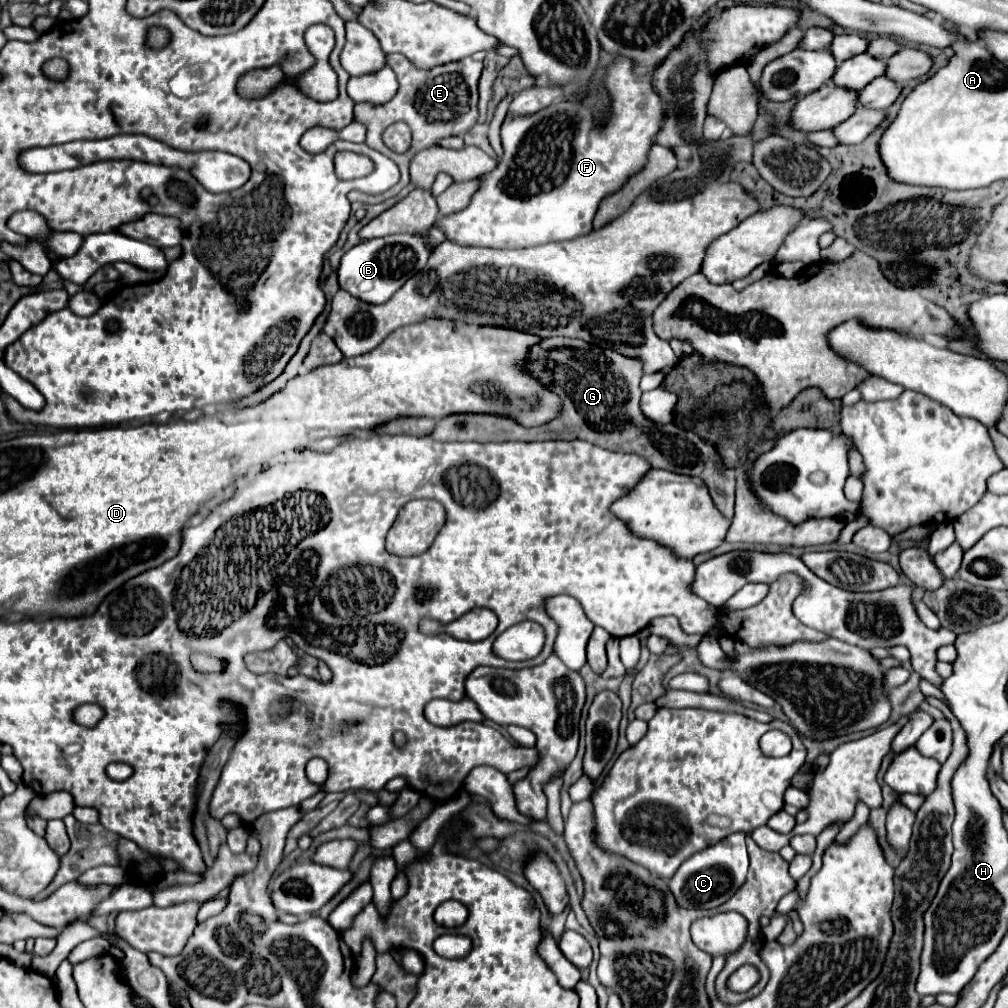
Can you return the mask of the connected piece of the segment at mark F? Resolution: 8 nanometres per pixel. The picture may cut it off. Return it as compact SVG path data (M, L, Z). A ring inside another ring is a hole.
M618 57L614 65L610 65L606 87L614 105L610 121L604 129L594 127L592 113L580 101L560 101L536 115L506 119L502 123L504 155L500 157L496 169L478 177L480 187L472 195L472 201L466 209L436 221L436 227L446 235L446 239L468 247L520 249L590 233L600 199L620 189L628 175L644 167L648 149L654 145L654 135L666 117L662 99L650 87L650 75L642 79L634 77L632 63L624 61L624 57Z

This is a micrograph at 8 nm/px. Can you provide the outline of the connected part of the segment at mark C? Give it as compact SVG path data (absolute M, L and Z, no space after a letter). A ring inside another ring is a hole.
M732 833L720 843L692 855L684 865L680 865L678 873L670 879L670 891L676 897L680 907L688 909L714 909L728 901L736 889L746 881L748 871L748 853L746 853L746 833Z

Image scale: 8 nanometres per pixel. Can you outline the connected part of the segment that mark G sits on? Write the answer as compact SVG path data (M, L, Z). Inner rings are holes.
M548 337L542 339L540 343L532 345L528 351L528 359L522 363L524 373L528 373L532 379L540 381L546 385L548 391L558 395L562 399L562 409L556 419L542 427L522 427L516 419L496 415L496 413L460 413L460 415L446 415L442 417L432 433L428 437L436 441L542 441L542 439L582 439L594 445L600 445L608 451L618 451L618 453L634 453L644 457L650 467L654 469L666 469L674 471L680 475L690 475L690 477L700 477L704 485L710 491L710 497L720 513L724 517L732 519L734 515L734 469L724 469L720 465L720 457L712 445L704 443L694 435L692 431L684 431L676 425L652 425L642 413L640 413L640 361L632 361L628 357L620 357L620 353L610 353L608 349L600 349L596 345L590 345L582 339L570 339L570 337Z

